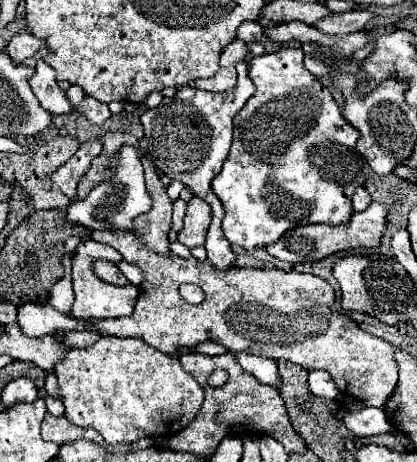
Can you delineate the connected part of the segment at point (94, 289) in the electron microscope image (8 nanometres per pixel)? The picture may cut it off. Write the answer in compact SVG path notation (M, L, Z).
M83 239L75 251L73 257L73 291L75 291L75 303L71 307L71 317L79 321L99 321L99 319L109 319L109 317L127 317L135 309L135 301L139 295L139 289L135 285L127 287L115 287L111 283L101 281L93 273L93 261L103 259L103 255L115 255L115 249L103 243L97 243L93 239Z

